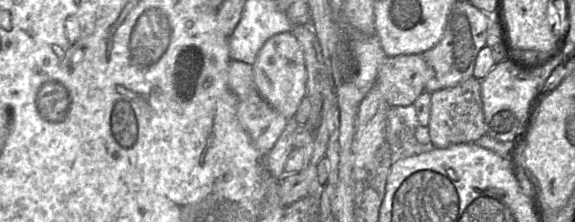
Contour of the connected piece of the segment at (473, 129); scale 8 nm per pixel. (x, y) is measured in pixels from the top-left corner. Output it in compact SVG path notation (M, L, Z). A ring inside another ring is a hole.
M471 77L450 88L431 94L431 111L427 126L432 145L447 148L461 143L474 143L486 134L486 124L481 98L481 80Z

